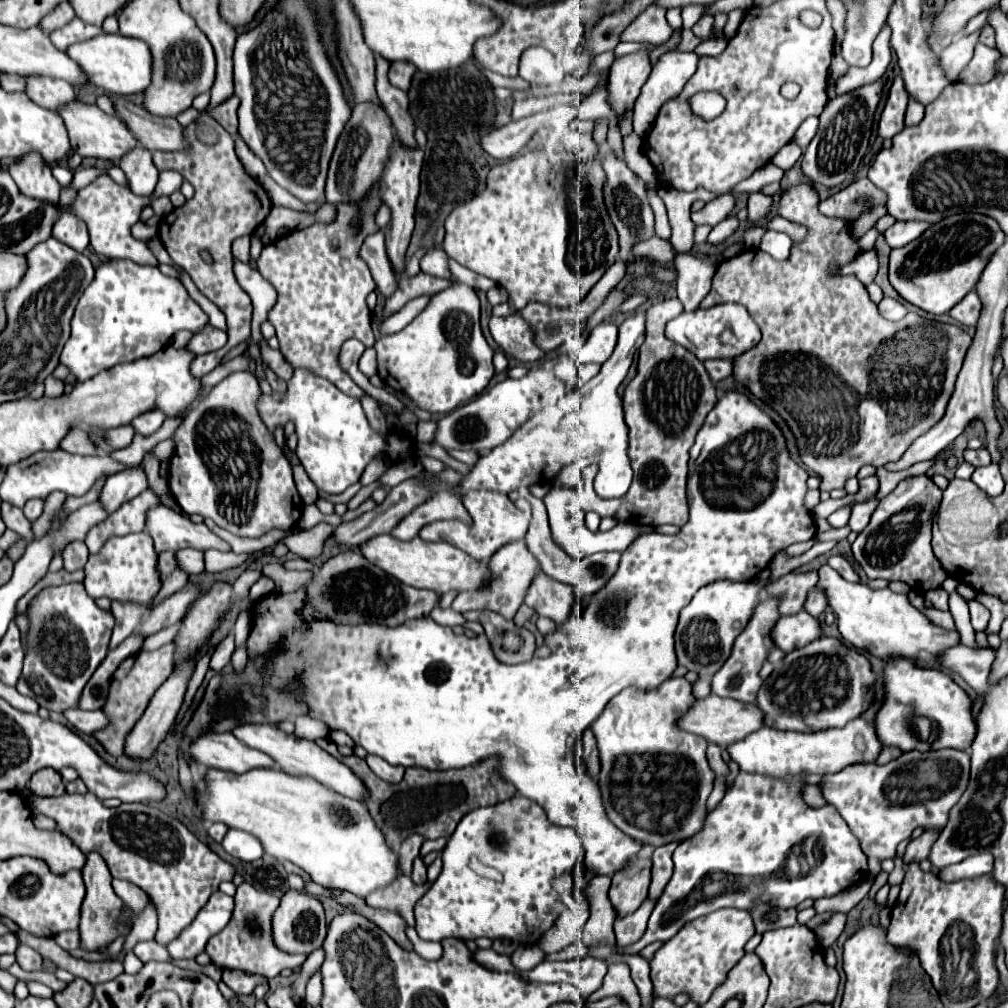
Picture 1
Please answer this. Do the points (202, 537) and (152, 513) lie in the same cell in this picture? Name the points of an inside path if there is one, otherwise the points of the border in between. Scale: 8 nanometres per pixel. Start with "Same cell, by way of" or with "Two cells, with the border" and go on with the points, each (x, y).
Same cell, by way of (177, 533)

